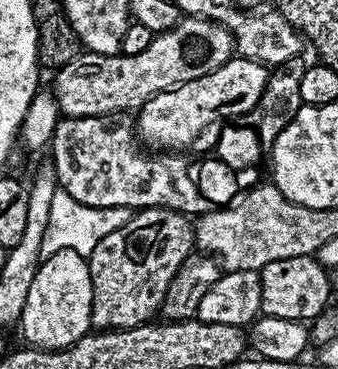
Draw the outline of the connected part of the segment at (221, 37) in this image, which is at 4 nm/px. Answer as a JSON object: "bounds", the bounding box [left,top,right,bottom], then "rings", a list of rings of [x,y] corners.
{"bounds":[52,18,235,118],"rings":[[[193,18],[179,19],[178,25],[171,28],[169,32],[159,32],[155,35],[154,41],[148,46],[148,50],[143,50],[140,54],[132,54],[131,56],[124,56],[117,54],[114,56],[98,56],[94,52],[83,51],[76,58],[72,58],[72,62],[68,62],[63,68],[57,69],[53,73],[54,85],[52,85],[52,91],[54,93],[55,100],[58,101],[58,110],[63,117],[75,116],[76,118],[84,118],[85,116],[103,116],[104,114],[112,114],[113,112],[129,113],[131,110],[137,110],[142,107],[144,102],[148,102],[156,94],[161,92],[167,92],[173,88],[180,87],[184,82],[192,82],[196,78],[204,78],[204,74],[212,74],[212,70],[220,70],[220,66],[224,66],[235,55],[234,50],[234,37],[227,28],[222,24],[217,24],[211,20],[195,20]]]}

